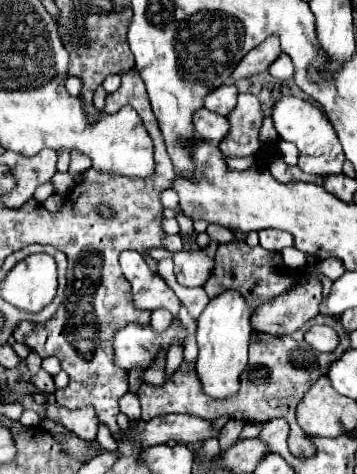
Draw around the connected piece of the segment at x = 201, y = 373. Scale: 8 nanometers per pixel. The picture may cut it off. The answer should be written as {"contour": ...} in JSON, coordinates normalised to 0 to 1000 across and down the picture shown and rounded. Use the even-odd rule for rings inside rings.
{"contour":[[[633,614],[594,631],[555,673],[549,787],[566,804],[571,829],[599,842],[633,842],[672,821],[672,791],[695,766],[695,719],[706,707],[700,665],[706,656],[695,656],[683,627],[667,614]]]}

